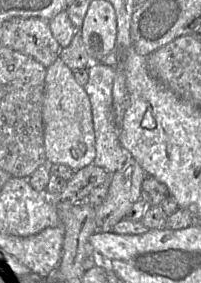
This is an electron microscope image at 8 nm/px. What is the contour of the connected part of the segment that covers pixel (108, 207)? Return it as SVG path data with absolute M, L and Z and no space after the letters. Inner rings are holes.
M132 157L111 175L106 198L94 206L95 232L111 232L112 227L124 219L132 205L141 199L141 185L146 176L147 173Z

